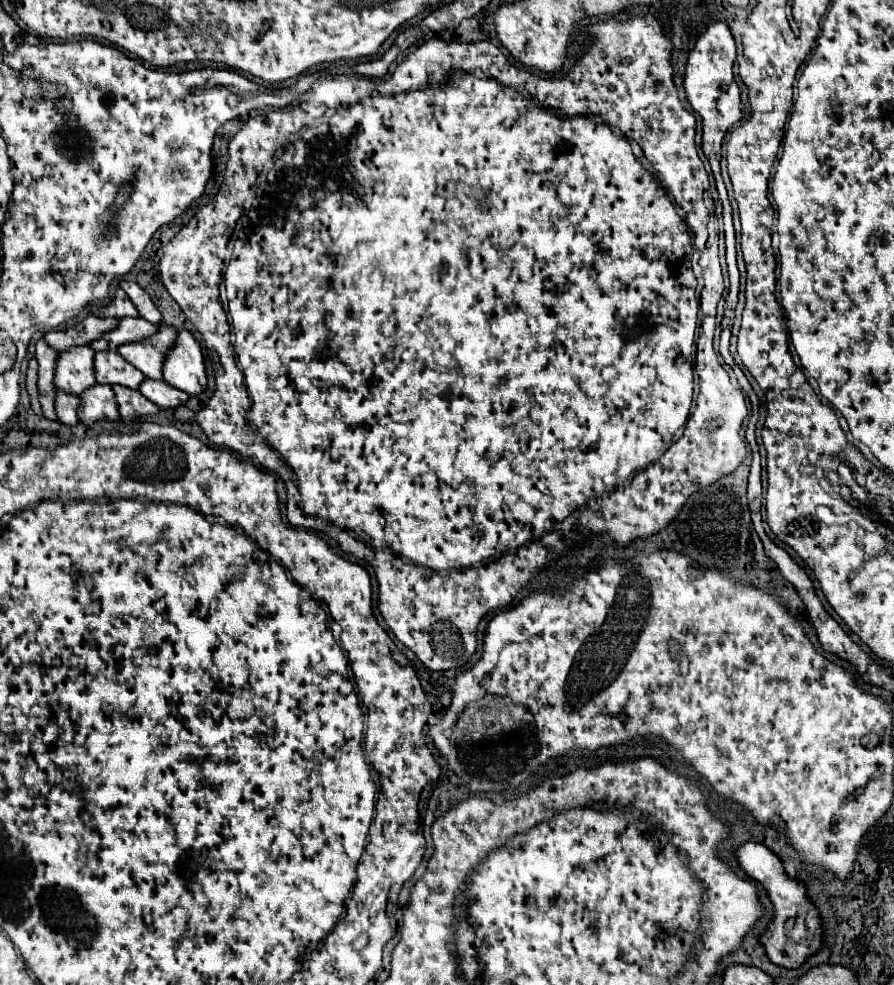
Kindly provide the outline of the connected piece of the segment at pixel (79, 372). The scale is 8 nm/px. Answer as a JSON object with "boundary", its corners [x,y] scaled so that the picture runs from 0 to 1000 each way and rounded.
{"boundary":[[[85,351],[83,355],[65,357],[60,380],[60,392],[65,396],[89,402],[105,390],[105,355],[101,351]]]}

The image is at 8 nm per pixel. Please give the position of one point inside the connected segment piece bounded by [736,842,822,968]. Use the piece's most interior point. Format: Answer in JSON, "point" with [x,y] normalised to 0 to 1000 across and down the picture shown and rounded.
{"point":[889,947]}

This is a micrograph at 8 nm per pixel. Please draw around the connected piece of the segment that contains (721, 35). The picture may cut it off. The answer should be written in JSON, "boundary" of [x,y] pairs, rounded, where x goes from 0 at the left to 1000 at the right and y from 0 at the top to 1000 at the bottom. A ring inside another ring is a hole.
{"boundary":[[[794,24],[790,32],[779,41],[776,49],[770,55],[767,75],[765,75],[765,91],[767,99],[776,114],[785,118],[785,152],[796,169],[799,181],[805,179],[805,150],[808,140],[814,128],[830,122],[828,112],[828,89],[819,77],[819,65],[823,61],[823,45],[819,32],[812,24]]]}

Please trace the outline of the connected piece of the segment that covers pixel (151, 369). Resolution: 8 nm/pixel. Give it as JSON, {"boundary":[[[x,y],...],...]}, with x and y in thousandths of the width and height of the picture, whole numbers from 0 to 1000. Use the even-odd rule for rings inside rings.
{"boundary":[[[179,329],[172,341],[132,351],[132,359],[136,359],[139,365],[143,365],[148,372],[161,378],[166,384],[181,386],[181,370],[183,370],[186,357],[197,345],[197,339],[199,337],[192,331]]]}

